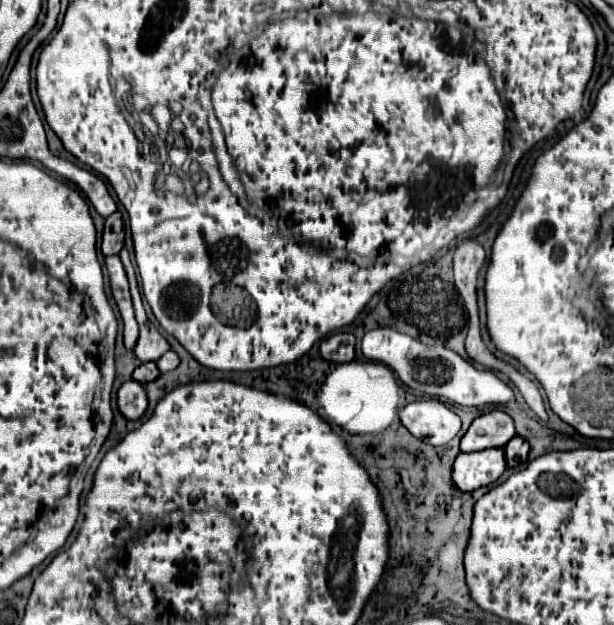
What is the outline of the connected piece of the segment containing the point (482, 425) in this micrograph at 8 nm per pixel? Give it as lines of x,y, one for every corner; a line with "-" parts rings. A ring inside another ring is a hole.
492,410
478,416
468,432
462,436
462,452
478,452
488,448
504,448
516,436
512,418
502,410

